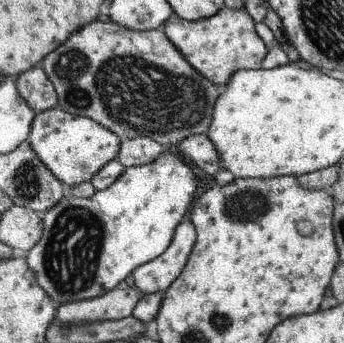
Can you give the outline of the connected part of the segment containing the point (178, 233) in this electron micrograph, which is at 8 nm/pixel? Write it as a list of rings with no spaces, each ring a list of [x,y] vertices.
[[[183,219],[176,227],[169,247],[159,257],[132,271],[134,285],[142,291],[143,295],[166,291],[181,275],[195,240],[196,229],[193,222]]]

